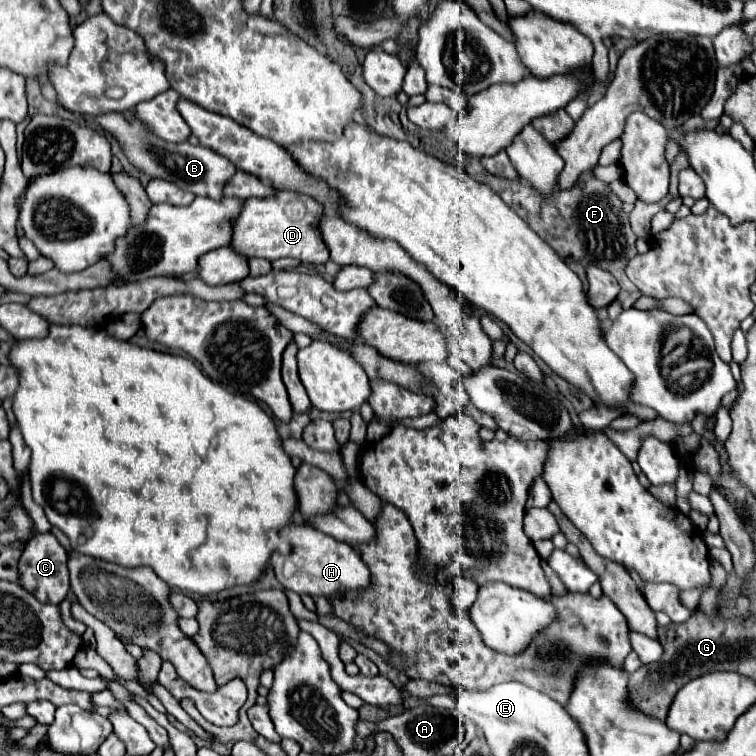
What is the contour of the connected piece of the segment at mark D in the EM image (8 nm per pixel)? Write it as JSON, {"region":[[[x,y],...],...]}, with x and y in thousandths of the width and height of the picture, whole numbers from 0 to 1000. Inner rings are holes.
{"region":[[[362,249],[357,262],[331,262],[323,267],[320,283],[310,296],[310,315],[304,325],[325,341],[352,341],[360,347],[384,339],[397,347],[429,349],[437,341],[437,331],[423,307],[426,286],[431,286],[431,278],[415,267],[415,262],[386,251]],[[386,270],[397,270],[397,283],[381,280],[381,272],[386,278]]]}

